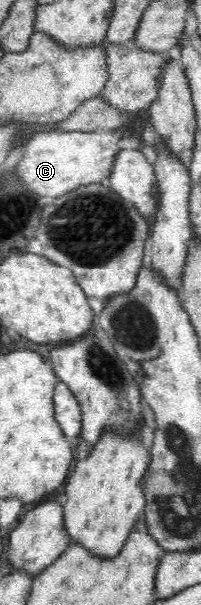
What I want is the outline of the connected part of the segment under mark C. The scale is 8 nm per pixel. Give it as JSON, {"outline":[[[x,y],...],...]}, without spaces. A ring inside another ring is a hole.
{"outline":[[[51,129],[49,132],[33,134],[20,147],[22,149],[22,161],[16,167],[18,179],[26,189],[30,189],[30,191],[34,191],[38,195],[50,195],[50,197],[58,197],[58,195],[62,195],[66,191],[76,189],[78,185],[100,183],[113,168],[114,158],[120,149],[118,141],[120,141],[120,135],[108,130],[94,130],[88,133],[83,131],[54,131]]]}

